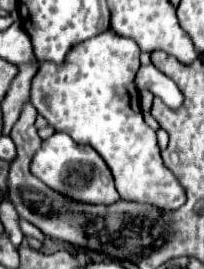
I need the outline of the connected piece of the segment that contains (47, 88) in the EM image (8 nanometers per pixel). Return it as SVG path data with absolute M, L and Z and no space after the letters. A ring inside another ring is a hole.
M104 31L92 39L76 45L76 49L72 49L72 53L68 53L68 61L64 65L56 65L50 61L42 63L36 77L32 79L30 99L32 99L32 105L36 107L36 111L56 131L70 133L70 137L76 143L90 145L104 157L106 165L110 167L110 171L114 175L116 189L122 199L154 203L160 209L178 209L180 205L184 205L186 193L180 187L178 179L172 175L172 171L168 171L164 167L162 157L160 157L160 147L156 141L156 131L152 127L148 127L142 117L140 95L136 101L136 85L134 85L134 77L136 77L138 69L140 69L138 43L134 39L116 35L114 31Z

